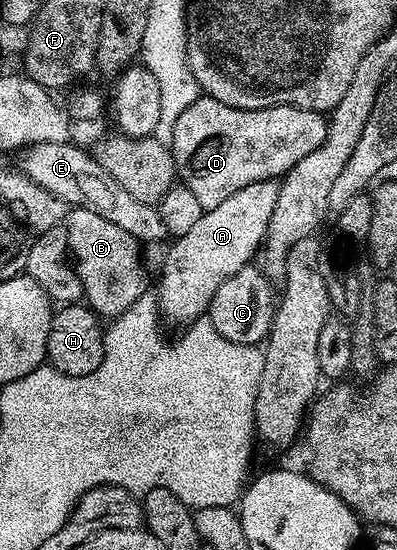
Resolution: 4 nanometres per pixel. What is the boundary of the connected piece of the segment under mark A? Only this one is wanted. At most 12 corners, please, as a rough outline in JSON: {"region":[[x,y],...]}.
{"region":[[273,179],[203,210],[173,240],[156,287],[167,324],[209,312],[251,266],[272,221]]}

